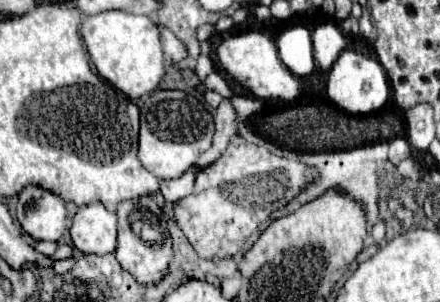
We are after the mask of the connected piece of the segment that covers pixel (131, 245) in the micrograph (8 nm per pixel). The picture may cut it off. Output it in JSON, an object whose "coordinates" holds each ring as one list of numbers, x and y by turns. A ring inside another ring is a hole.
{"coordinates":[[139,197,139,199,133,199,133,201,123,201,119,205,119,209,117,209,117,215,119,215,119,247,117,247,115,255,117,255,117,261,121,263,121,267,125,271,129,271,135,277,137,283,155,285,155,283,163,281,165,275,169,273,169,263,173,259,171,243,169,243,169,239,165,239,163,243,145,243,137,233,133,233,133,229,129,225,129,215,133,211,141,211,141,209,147,209,153,215,161,215,161,209,159,209,159,205,155,203,153,197]]}

